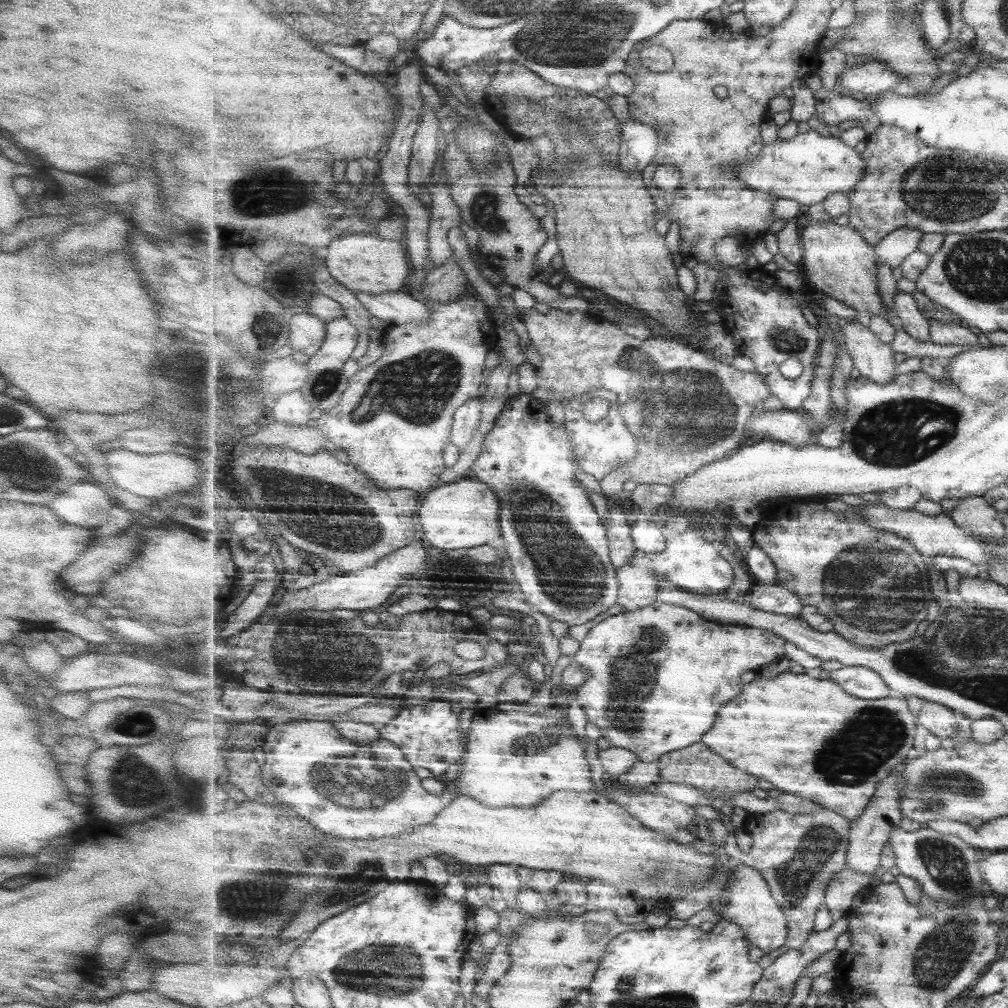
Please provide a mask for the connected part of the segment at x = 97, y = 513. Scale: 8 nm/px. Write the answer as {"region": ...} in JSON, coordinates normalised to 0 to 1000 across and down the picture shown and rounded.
{"region":[[[82,477],[54,492],[47,501],[61,516],[80,524],[94,524],[106,517],[111,493],[96,478]]]}

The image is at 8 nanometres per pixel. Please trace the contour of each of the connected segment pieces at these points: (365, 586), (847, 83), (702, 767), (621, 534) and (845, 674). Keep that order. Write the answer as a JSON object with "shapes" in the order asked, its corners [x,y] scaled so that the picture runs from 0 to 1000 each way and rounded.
{"shapes":[[[[410,538],[361,565],[332,570],[328,572],[328,575],[315,577],[303,585],[284,587],[279,596],[274,599],[274,611],[293,606],[316,605],[322,607],[338,603],[338,605],[361,607],[374,603],[388,593],[392,583],[402,580],[401,577],[404,574],[409,574],[408,567],[416,567],[418,563],[422,563],[422,556],[424,556],[424,544],[418,538]]],[[[862,60],[853,66],[837,68],[830,77],[838,89],[872,94],[886,89],[893,81],[897,81],[894,72],[889,72],[878,63]]],[[[697,736],[688,738],[674,745],[664,745],[662,749],[656,749],[654,752],[657,775],[660,777],[682,778],[688,782],[692,782],[700,786],[706,794],[706,799],[713,803],[715,800],[722,799],[726,801],[726,790],[743,786],[751,782],[751,773],[745,768],[741,768],[733,762],[723,758],[723,755],[711,746],[707,745]]],[[[605,500],[604,509],[599,516],[599,519],[603,523],[604,556],[606,556],[606,560],[608,560],[611,564],[615,564],[626,558],[633,546],[630,544],[628,536],[626,536],[626,520],[624,520],[624,516],[622,516],[620,505],[617,504],[617,508],[614,508],[615,504],[606,504],[606,502],[609,501]]],[[[838,661],[823,667],[822,674],[834,680],[838,687],[854,693],[871,694],[882,690],[882,682],[873,670],[858,662]]]]}

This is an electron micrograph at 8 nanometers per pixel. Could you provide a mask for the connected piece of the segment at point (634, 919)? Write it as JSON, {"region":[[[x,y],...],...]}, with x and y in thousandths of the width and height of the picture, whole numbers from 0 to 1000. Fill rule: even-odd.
{"region":[[[594,873],[581,874],[583,894],[579,901],[582,904],[604,902],[612,906],[615,913],[627,920],[640,913],[642,907],[646,907],[650,901],[644,893],[634,891],[632,887],[616,887],[608,879],[600,879]]]}

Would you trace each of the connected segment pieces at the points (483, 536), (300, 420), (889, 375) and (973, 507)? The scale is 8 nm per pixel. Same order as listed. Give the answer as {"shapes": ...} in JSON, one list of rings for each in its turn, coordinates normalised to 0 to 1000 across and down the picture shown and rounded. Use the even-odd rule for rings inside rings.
{"shapes":[[[[466,471],[452,475],[449,479],[435,480],[421,494],[415,516],[422,528],[422,536],[439,546],[459,546],[485,540],[497,532],[497,495],[485,480],[469,475]]],[[[293,387],[287,391],[281,391],[271,404],[271,415],[281,421],[289,423],[305,423],[309,419],[310,403],[301,397],[300,389]]],[[[842,318],[835,325],[834,333],[847,358],[850,372],[870,381],[882,381],[889,375],[888,347],[865,326],[851,318]]],[[[964,492],[960,495],[952,495],[951,502],[947,506],[941,508],[942,512],[953,524],[963,527],[979,540],[983,539],[986,543],[991,542],[991,538],[995,538],[997,530],[997,510],[989,508],[976,492]]]]}

